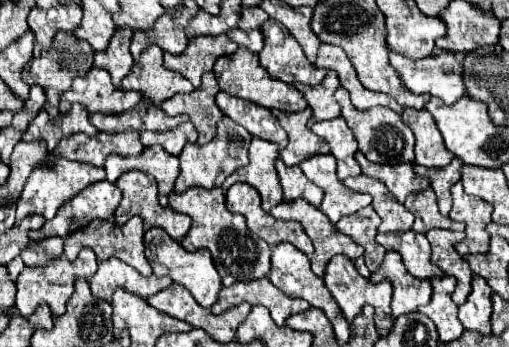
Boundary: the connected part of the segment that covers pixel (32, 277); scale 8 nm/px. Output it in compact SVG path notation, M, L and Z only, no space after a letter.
M82 248L80 254L78 254L78 262L70 262L66 256L60 256L60 258L54 258L50 262L46 262L44 266L24 266L24 270L20 272L20 276L16 280L16 288L18 288L16 308L18 308L20 316L28 318L36 310L36 306L40 306L42 302L46 302L52 308L54 316L62 316L64 310L66 310L64 306L66 306L66 302L70 300L70 296L74 292L74 282L78 278L90 280L94 270L98 268L96 254L94 254L92 248Z

